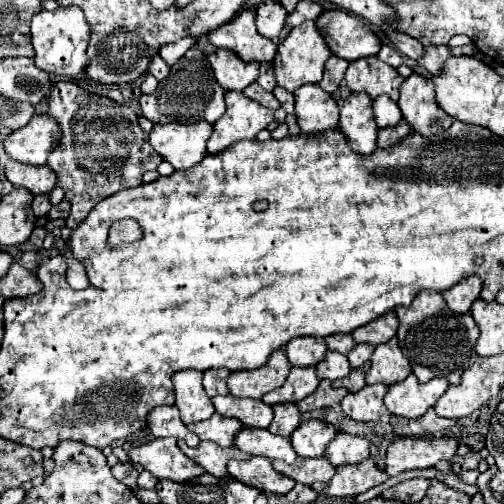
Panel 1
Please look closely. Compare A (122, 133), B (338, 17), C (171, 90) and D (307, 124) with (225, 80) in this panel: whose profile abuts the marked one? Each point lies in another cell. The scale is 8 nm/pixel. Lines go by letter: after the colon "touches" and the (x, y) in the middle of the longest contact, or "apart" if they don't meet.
A: apart
B: apart
C: touches (213, 74)
D: apart

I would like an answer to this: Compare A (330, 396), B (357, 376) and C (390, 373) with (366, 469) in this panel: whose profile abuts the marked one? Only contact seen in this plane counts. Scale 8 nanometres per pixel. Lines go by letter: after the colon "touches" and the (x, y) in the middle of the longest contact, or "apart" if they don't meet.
A: apart
B: apart
C: apart

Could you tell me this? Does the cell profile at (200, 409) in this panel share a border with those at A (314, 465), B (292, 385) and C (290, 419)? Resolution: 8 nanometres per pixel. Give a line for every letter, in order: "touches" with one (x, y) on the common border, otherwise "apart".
A: apart
B: apart
C: apart

